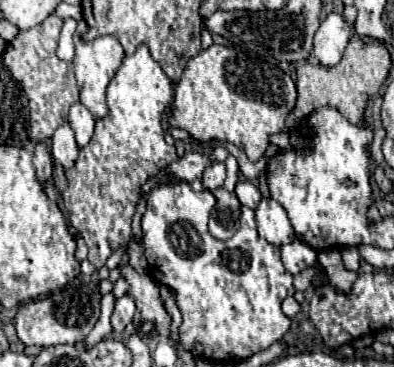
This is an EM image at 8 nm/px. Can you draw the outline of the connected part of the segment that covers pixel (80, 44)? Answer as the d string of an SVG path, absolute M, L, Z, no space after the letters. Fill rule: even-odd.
M81 19L77 23L77 31L73 35L75 39L75 59L73 59L73 69L75 69L75 77L77 77L77 85L81 91L81 103L95 115L95 119L101 119L107 115L107 103L105 103L105 89L109 85L109 81L113 79L115 71L119 69L125 53L121 43L111 37L111 35L103 35L91 41L83 41L83 35L87 33L87 23Z

